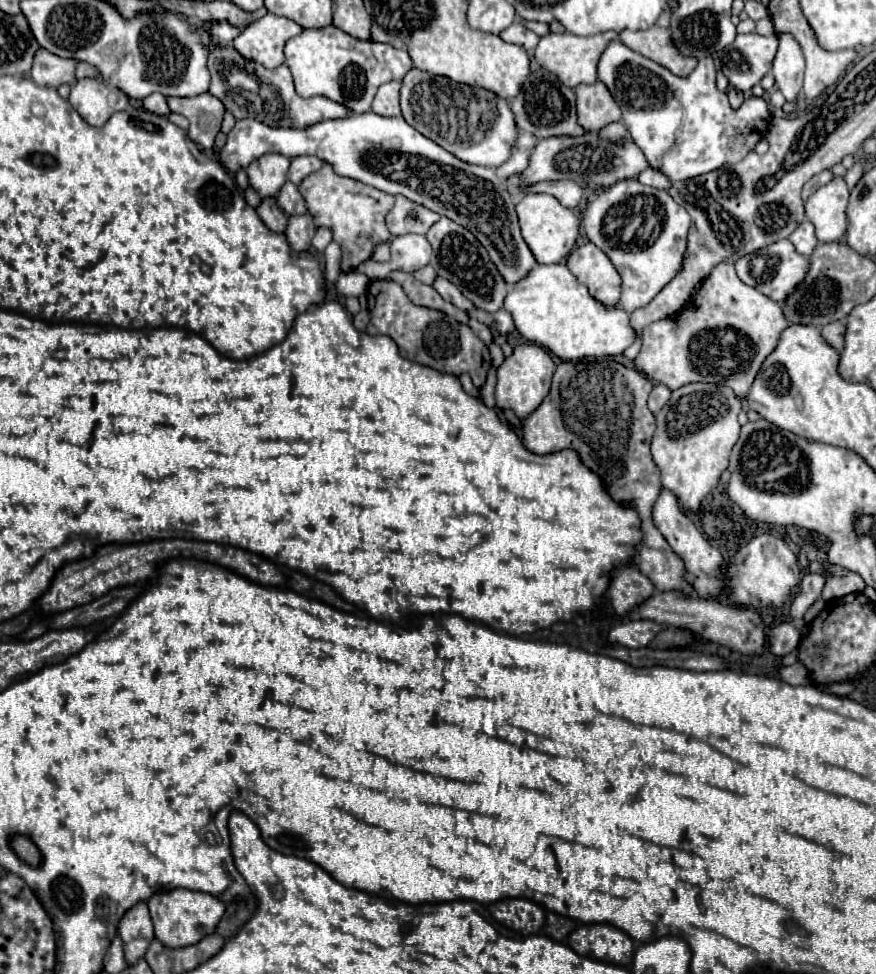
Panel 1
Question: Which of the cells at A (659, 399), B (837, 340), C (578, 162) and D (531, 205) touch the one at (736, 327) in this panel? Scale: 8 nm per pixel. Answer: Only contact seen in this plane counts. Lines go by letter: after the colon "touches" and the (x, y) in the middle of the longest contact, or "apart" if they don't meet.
A: touches (664, 385)
B: apart
C: apart
D: apart

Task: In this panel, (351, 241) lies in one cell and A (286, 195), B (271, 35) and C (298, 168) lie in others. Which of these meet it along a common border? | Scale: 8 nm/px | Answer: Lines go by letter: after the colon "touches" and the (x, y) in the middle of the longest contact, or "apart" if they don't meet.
A: touches (302, 197)
B: apart
C: touches (311, 173)

